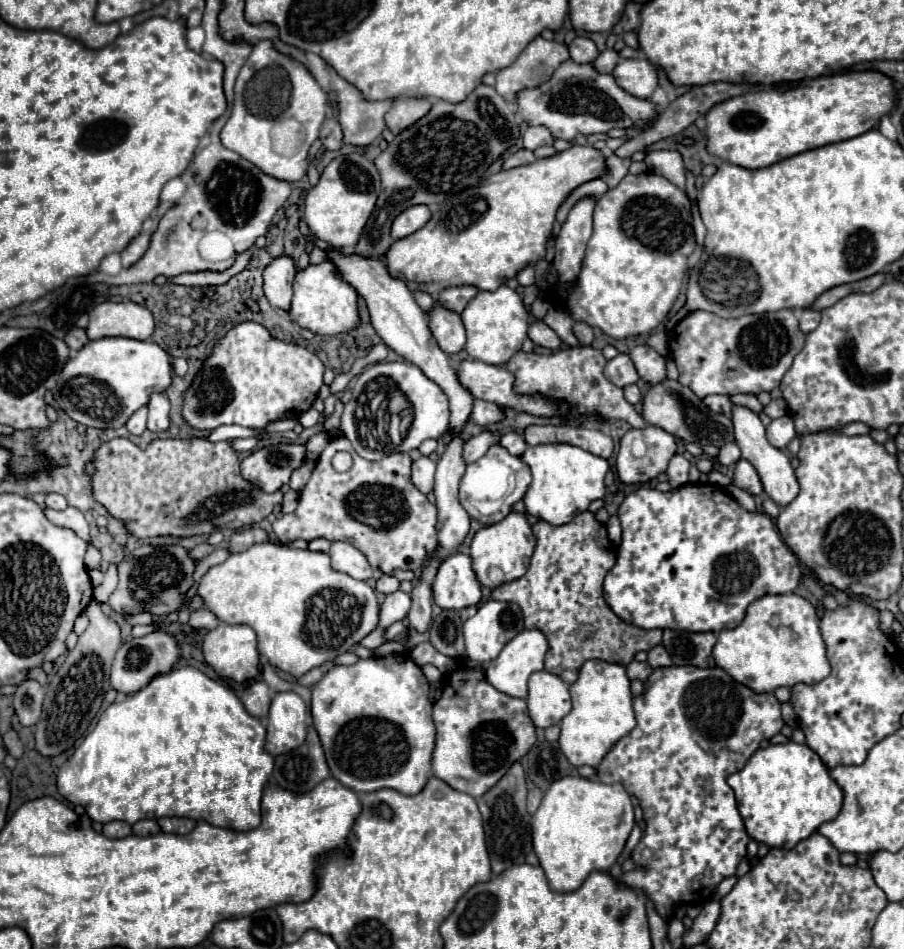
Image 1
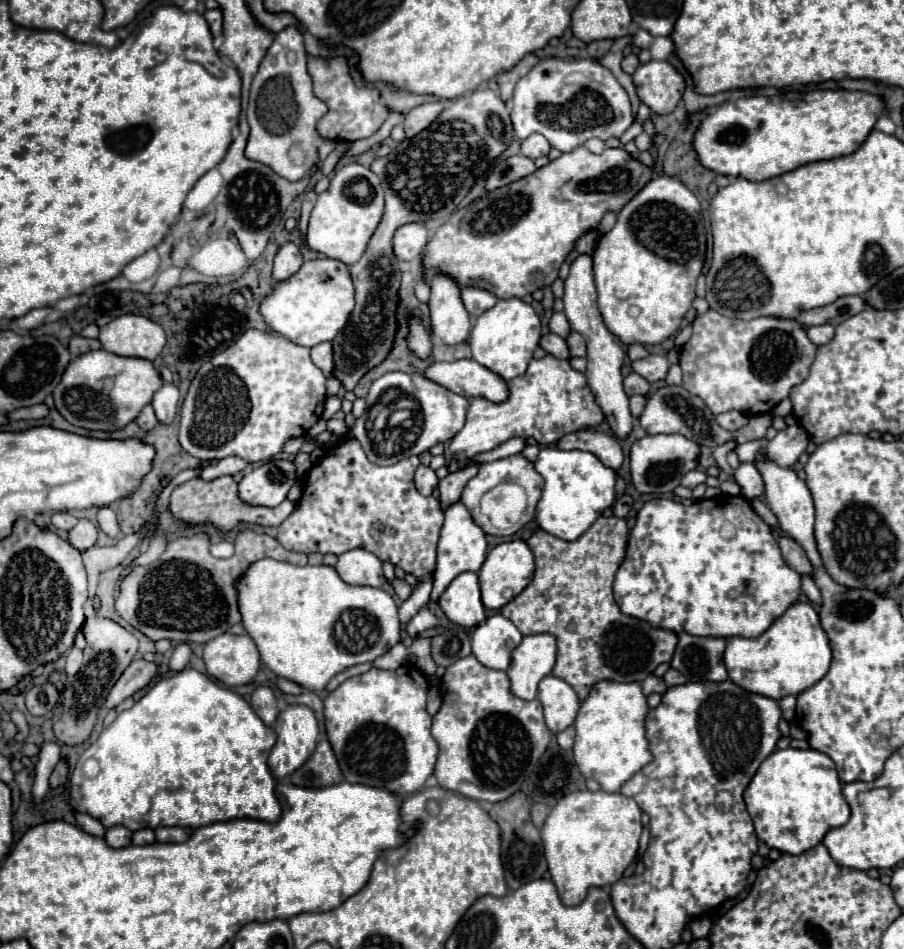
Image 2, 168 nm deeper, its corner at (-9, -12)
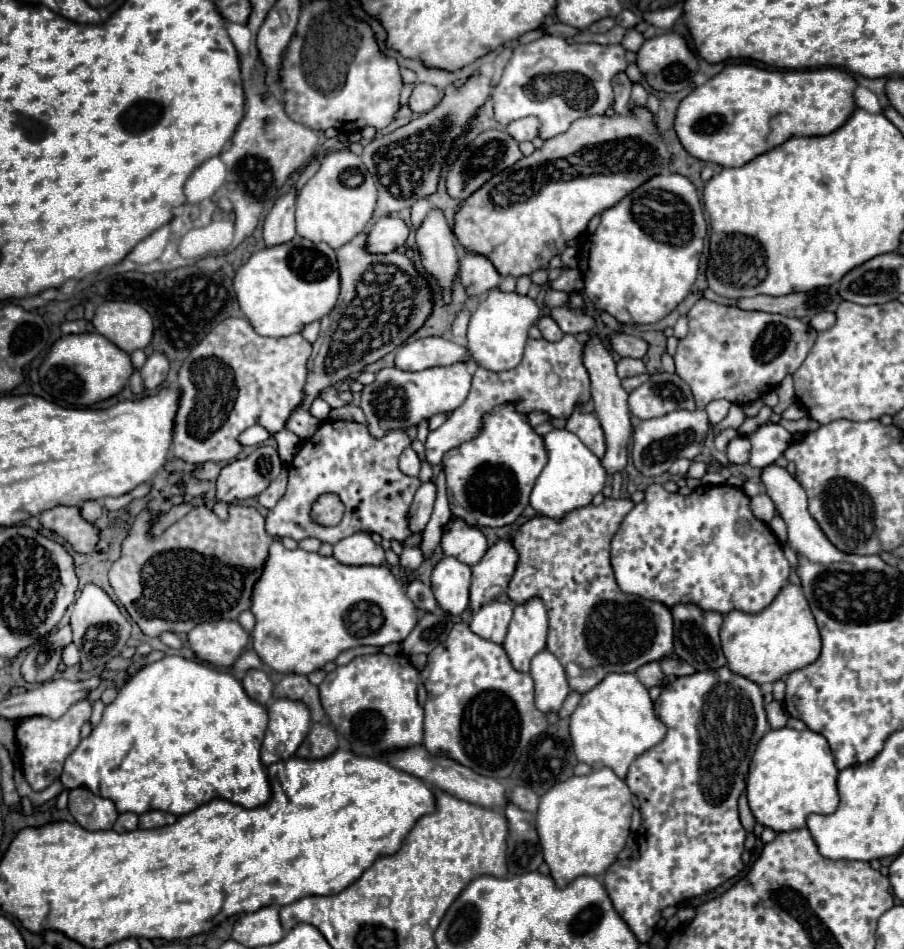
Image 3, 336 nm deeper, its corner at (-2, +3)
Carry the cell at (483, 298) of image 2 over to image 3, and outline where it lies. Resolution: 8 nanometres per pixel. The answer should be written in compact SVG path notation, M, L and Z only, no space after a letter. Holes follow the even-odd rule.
M467 252L463 256L459 272L469 296L479 296L491 288L497 288L501 282L501 274L497 272L497 268L493 268L491 260L475 252Z

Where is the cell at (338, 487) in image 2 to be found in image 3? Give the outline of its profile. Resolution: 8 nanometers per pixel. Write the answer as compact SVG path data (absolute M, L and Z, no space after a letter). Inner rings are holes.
M325 420L317 432L307 438L301 450L289 464L289 484L285 496L269 510L265 530L269 536L289 536L295 542L303 538L319 538L321 542L335 544L355 532L377 532L385 540L403 542L409 536L407 510L421 486L419 478L405 476L397 460L401 452L411 444L405 430L395 428L383 438L369 434L365 424L347 420ZM335 492L345 504L345 516L337 526L319 526L311 522L311 504L319 494Z

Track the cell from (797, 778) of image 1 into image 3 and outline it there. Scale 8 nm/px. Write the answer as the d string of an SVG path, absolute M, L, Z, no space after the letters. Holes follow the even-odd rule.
M769 730L757 744L749 766L747 798L753 816L775 832L805 826L809 814L831 814L839 804L837 766L827 740L813 730Z

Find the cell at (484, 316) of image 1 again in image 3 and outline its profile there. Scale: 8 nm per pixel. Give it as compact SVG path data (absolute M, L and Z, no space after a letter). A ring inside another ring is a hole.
M499 288L491 290L487 300L483 300L471 316L467 338L471 360L491 372L503 372L515 368L523 358L523 348L527 342L529 328L539 320L541 310L529 296L519 296L515 292L505 294Z

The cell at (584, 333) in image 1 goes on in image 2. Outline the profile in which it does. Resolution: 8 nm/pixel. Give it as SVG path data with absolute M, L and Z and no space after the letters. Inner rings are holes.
M570 333L570 337L566 339L568 347L570 347L570 355L572 357L586 357L586 343L584 343L584 337L578 335L578 333Z

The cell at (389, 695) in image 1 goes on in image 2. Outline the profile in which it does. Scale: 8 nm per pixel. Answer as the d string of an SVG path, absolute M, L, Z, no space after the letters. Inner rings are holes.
M402 665L394 671L372 667L370 671L346 679L324 699L326 735L340 763L342 775L348 783L362 783L386 789L394 795L410 795L424 787L426 779L434 773L438 743L432 737L432 717L426 711L428 681L426 675L414 665Z

